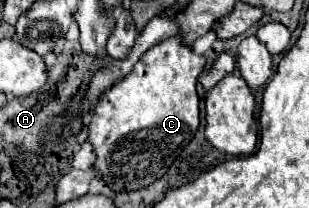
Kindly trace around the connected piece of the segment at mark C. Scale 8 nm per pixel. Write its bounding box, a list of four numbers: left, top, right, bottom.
[88,34,206,190]

